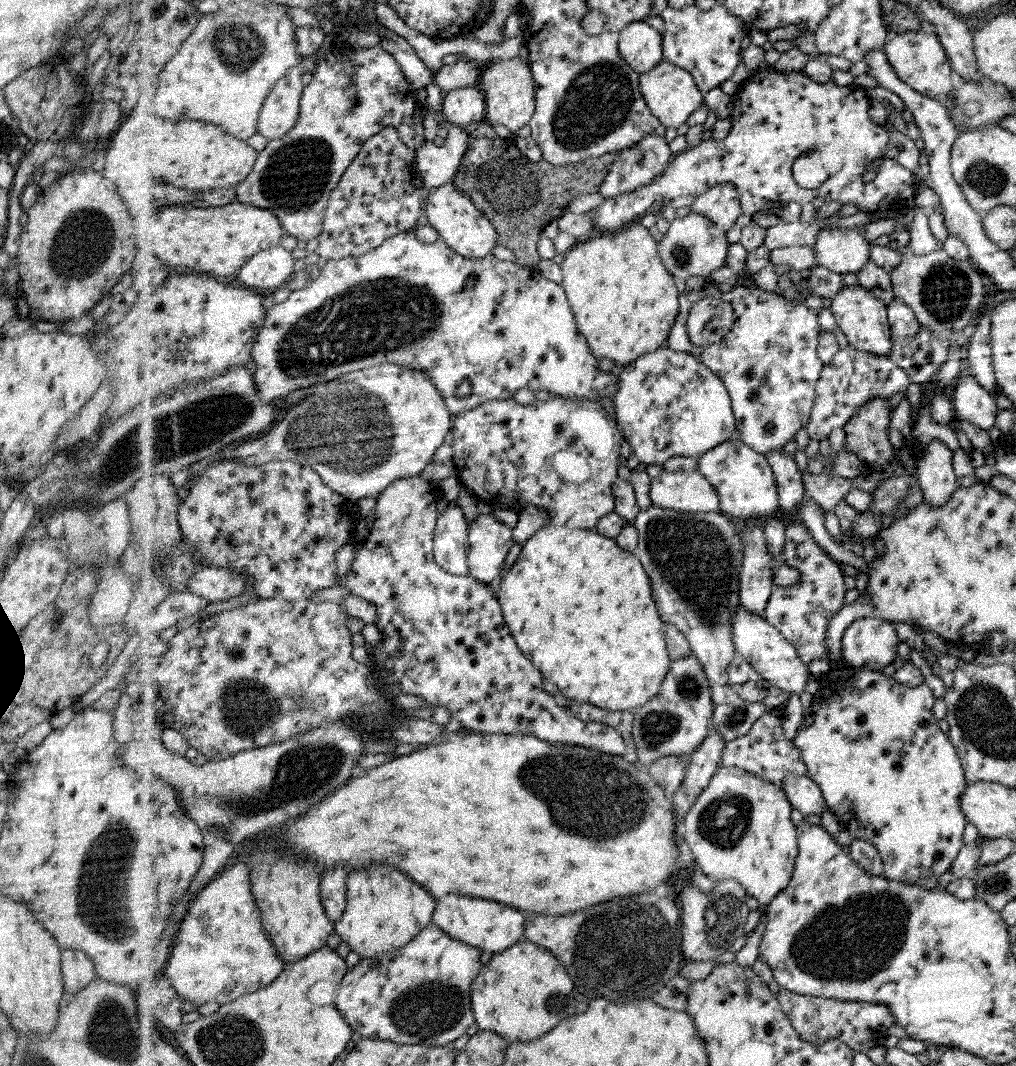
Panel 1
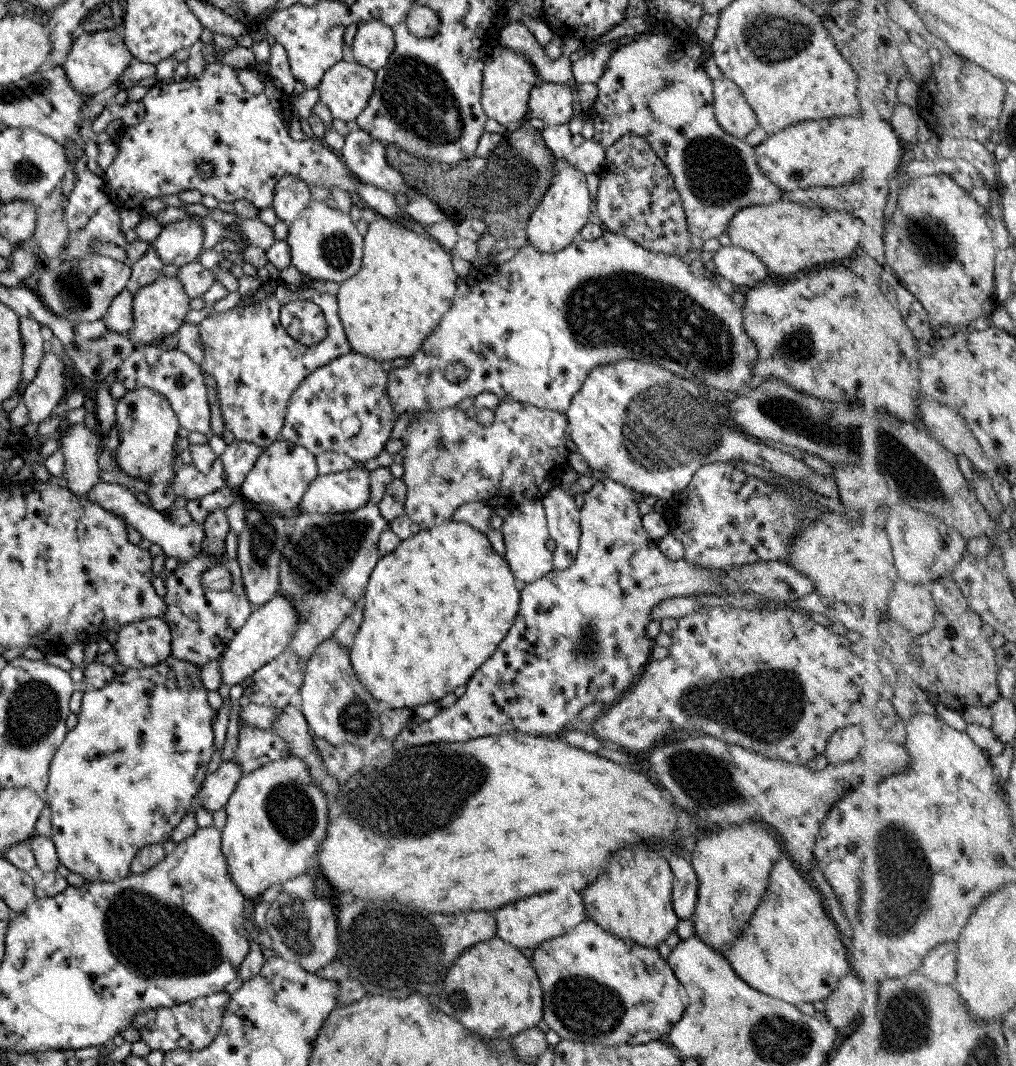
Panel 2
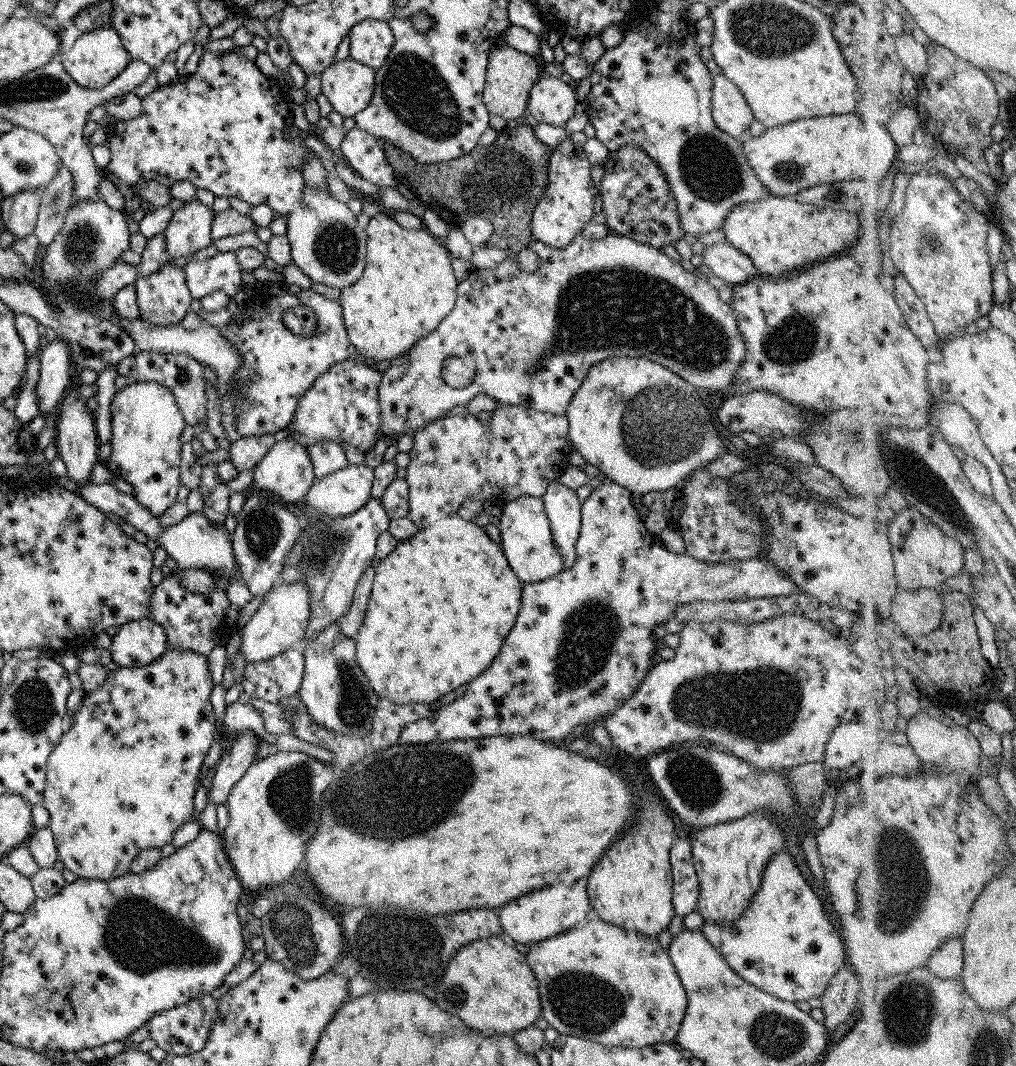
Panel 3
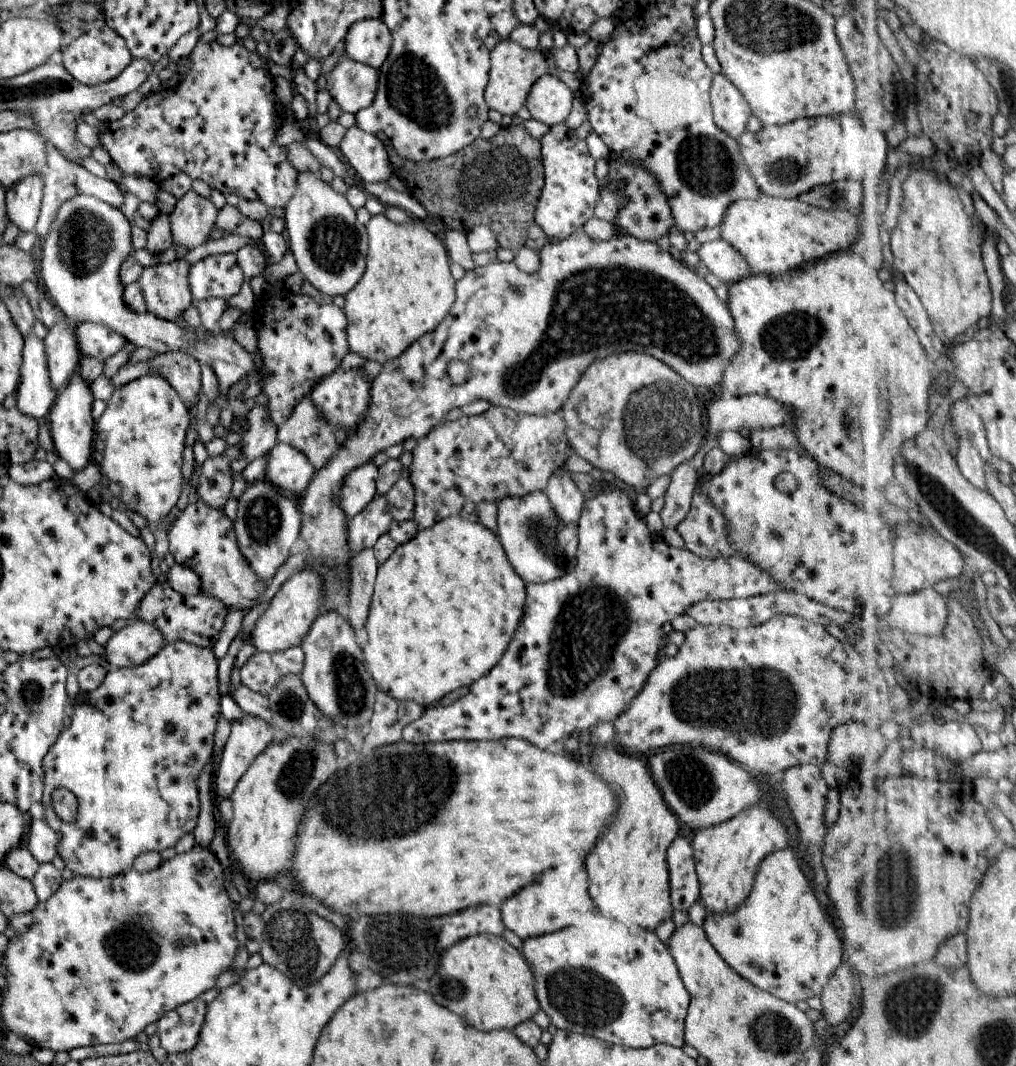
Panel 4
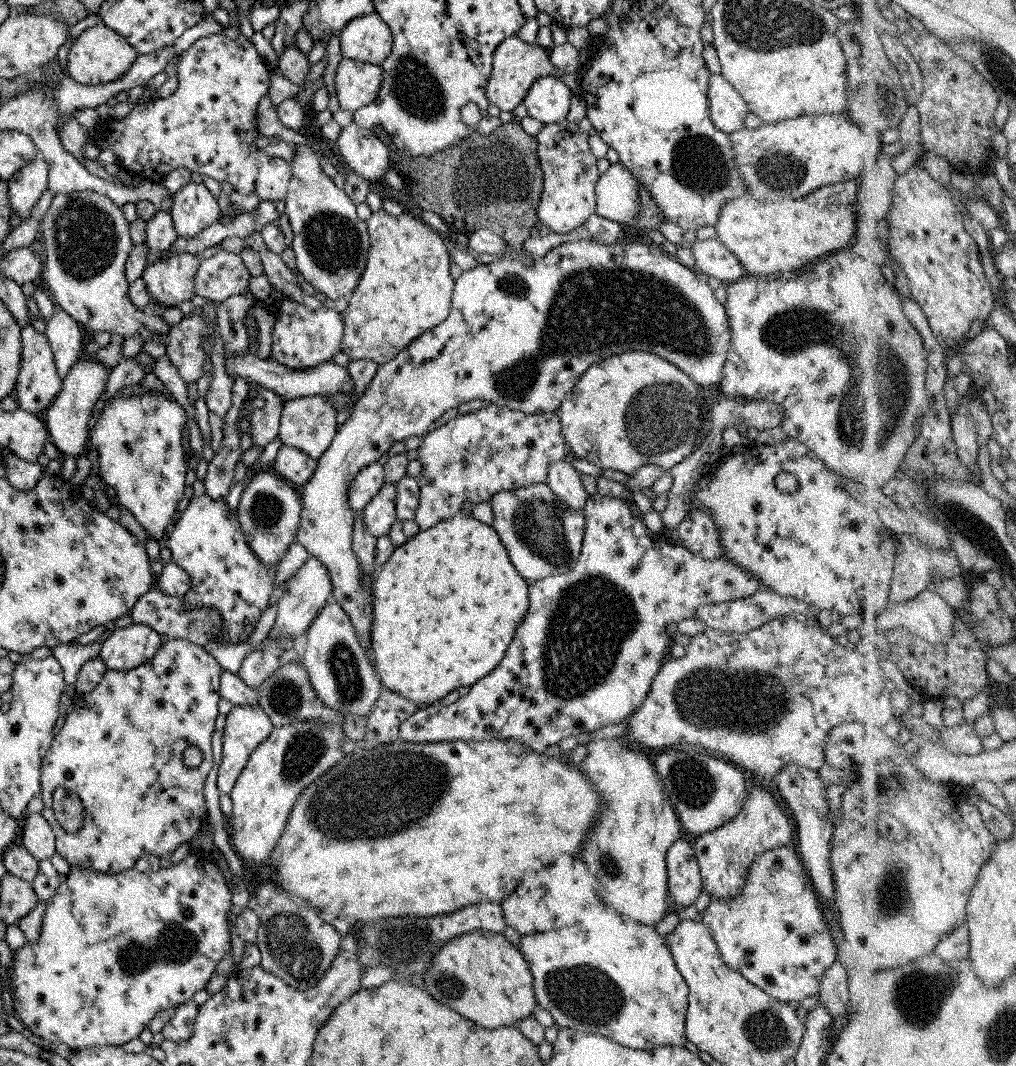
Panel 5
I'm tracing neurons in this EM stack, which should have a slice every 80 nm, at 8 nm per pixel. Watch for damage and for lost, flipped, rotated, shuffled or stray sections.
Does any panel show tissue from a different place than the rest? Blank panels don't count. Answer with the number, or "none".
none

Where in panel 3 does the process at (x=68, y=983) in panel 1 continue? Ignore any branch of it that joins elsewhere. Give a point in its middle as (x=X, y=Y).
(x=948, y=962)

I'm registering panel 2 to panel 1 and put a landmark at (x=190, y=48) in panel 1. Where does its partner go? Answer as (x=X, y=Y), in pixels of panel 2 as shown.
(x=825, y=48)

